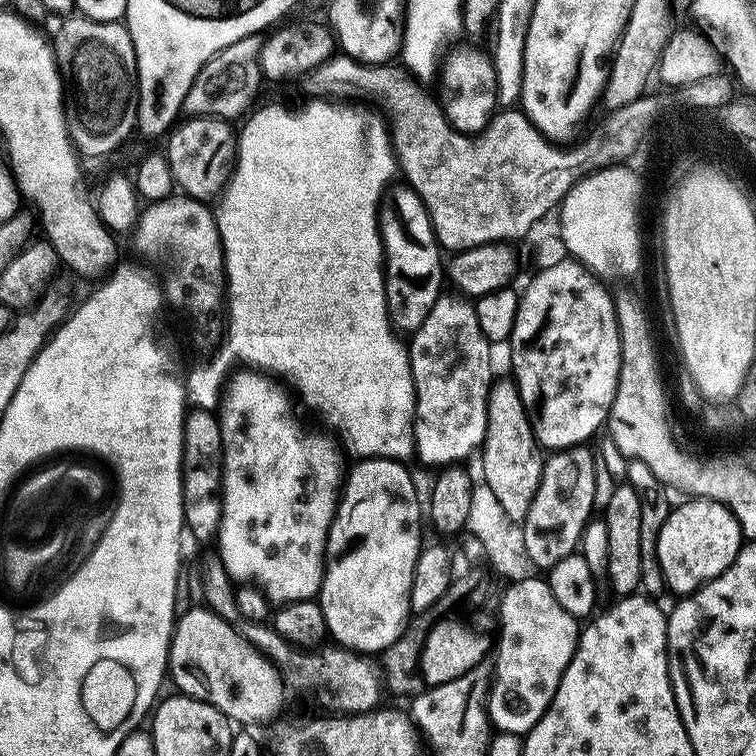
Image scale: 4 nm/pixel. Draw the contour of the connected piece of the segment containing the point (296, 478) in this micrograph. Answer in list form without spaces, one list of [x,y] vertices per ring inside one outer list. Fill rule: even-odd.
[[[248,375],[252,376],[242,377],[232,393],[222,400],[224,416],[219,421],[224,443],[224,514],[218,537],[218,559],[233,581],[248,582],[251,576],[261,580],[258,582],[269,601],[310,600],[319,593],[326,571],[328,528],[336,515],[338,491],[342,486],[341,453],[338,450],[336,453],[326,440],[302,436],[288,418],[288,408],[279,390],[259,380],[264,379],[259,375]]]

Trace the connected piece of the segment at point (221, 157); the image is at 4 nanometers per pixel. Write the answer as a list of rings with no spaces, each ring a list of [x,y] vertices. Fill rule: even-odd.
[[[192,116],[188,121],[177,123],[167,137],[166,155],[172,167],[172,179],[175,187],[183,195],[201,202],[219,197],[232,175],[234,157],[238,151],[234,139],[234,128],[227,119],[215,116]]]

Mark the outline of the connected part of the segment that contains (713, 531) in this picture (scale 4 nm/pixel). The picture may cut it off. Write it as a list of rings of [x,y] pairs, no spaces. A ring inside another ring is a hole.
[[[703,498],[685,499],[685,504],[680,504],[671,509],[658,534],[658,562],[664,575],[665,585],[669,589],[680,592],[676,594],[687,594],[695,592],[697,588],[707,584],[716,576],[721,576],[734,562],[734,558],[740,553],[742,547],[742,533],[740,524],[734,518],[734,514],[724,504],[716,500],[706,500]]]

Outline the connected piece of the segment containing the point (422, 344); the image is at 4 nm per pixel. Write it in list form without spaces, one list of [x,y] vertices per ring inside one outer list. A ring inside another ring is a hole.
[[[440,295],[426,314],[426,322],[410,336],[408,361],[416,395],[416,415],[412,417],[414,456],[424,464],[459,465],[483,445],[486,434],[494,348],[478,326],[475,303],[456,296]]]

